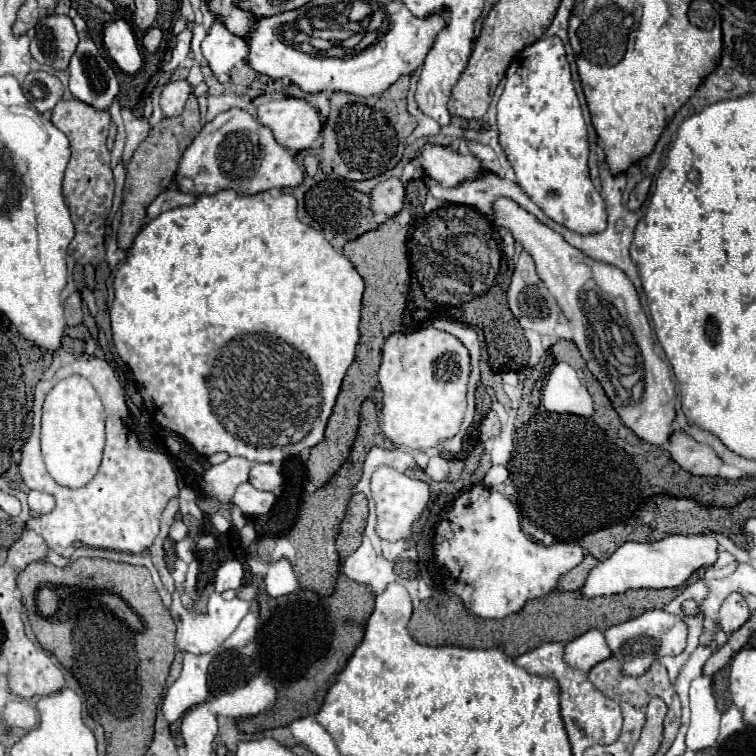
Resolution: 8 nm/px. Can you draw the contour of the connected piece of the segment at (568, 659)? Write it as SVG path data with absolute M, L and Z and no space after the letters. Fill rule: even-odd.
M588 630L564 646L564 662L582 672L590 672L592 666L610 656L612 652L608 650L600 630Z

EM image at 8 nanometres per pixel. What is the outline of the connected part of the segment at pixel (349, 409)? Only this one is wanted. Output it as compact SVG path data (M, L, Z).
M394 218L380 224L376 230L370 230L368 234L362 234L360 238L348 242L344 246L344 256L354 264L354 268L364 278L366 290L364 290L364 302L362 302L362 320L360 320L360 342L356 346L356 360L348 368L336 406L332 410L332 416L328 418L324 440L318 442L310 458L306 462L308 478L310 482L320 488L324 486L334 472L342 466L342 462L348 458L348 452L352 448L352 442L358 432L358 412L360 404L378 392L378 368L382 358L382 346L392 332L402 330L402 312L406 308L406 296L410 286L410 262L408 262L408 250L406 250L406 236L408 228L400 226Z

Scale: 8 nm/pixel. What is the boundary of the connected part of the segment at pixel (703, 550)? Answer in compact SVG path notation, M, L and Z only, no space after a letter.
M708 534L666 536L658 542L624 542L610 558L600 560L578 590L586 598L612 596L630 588L678 588L694 570L716 562L716 540Z

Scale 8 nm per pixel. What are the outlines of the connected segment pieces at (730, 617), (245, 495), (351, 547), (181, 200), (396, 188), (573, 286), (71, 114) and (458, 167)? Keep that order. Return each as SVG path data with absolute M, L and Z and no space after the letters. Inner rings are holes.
M730 594L722 602L722 606L720 606L720 626L726 634L736 632L740 626L744 626L748 622L748 618L750 618L750 612L748 612L744 596Z
M244 482L238 486L234 494L234 504L246 514L246 516L262 516L268 514L276 496L272 492L264 492L254 488L250 482Z
M356 492L350 498L346 516L344 516L342 524L340 524L340 534L336 538L336 550L338 550L338 554L340 554L342 560L360 546L364 524L366 524L366 516L368 516L366 496L360 494L360 492Z
M168 188L168 190L160 192L154 198L154 202L148 206L146 214L148 214L148 218L156 218L158 214L162 214L166 210L172 210L172 208L178 208L178 206L186 206L186 204L194 204L194 200L196 198L192 194L184 194L184 192L176 190L176 188Z
M390 178L386 182L380 182L370 192L370 210L374 214L396 216L402 210L404 194L406 194L406 188L400 182L400 178Z
M500 196L492 210L494 224L498 228L508 228L514 240L532 256L540 280L556 298L572 326L572 340L580 348L590 372L602 384L624 426L654 446L668 444L676 418L674 382L668 364L654 354L652 330L628 276L616 266L588 258L582 250L570 246L558 232L506 196ZM638 382L644 384L644 390L636 398L632 396L632 388Z
M72 98L62 100L54 106L52 122L68 136L72 148L72 158L66 166L62 182L62 192L68 202L72 222L76 226L76 236L68 246L68 254L82 266L98 266L104 260L104 222L108 218L114 198L114 178L110 170L110 152L106 146L112 118L108 110L96 110L94 106Z
M426 142L418 150L416 158L426 176L436 180L444 188L456 186L464 182L464 178L472 178L472 174L480 170L480 162L474 156L464 156L430 142Z

